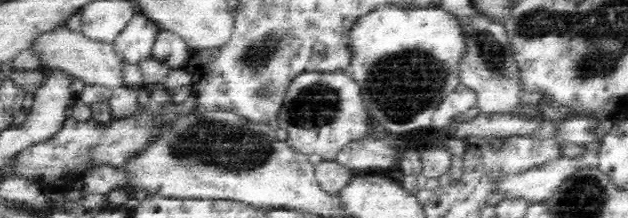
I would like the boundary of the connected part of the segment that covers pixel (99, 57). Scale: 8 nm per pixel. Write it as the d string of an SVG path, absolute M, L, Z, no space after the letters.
M63 24L52 33L44 35L34 46L40 50L41 66L60 66L62 69L70 70L85 83L100 85L110 91L126 86L128 62L124 54L116 50L113 41L90 39L84 33L69 30Z

